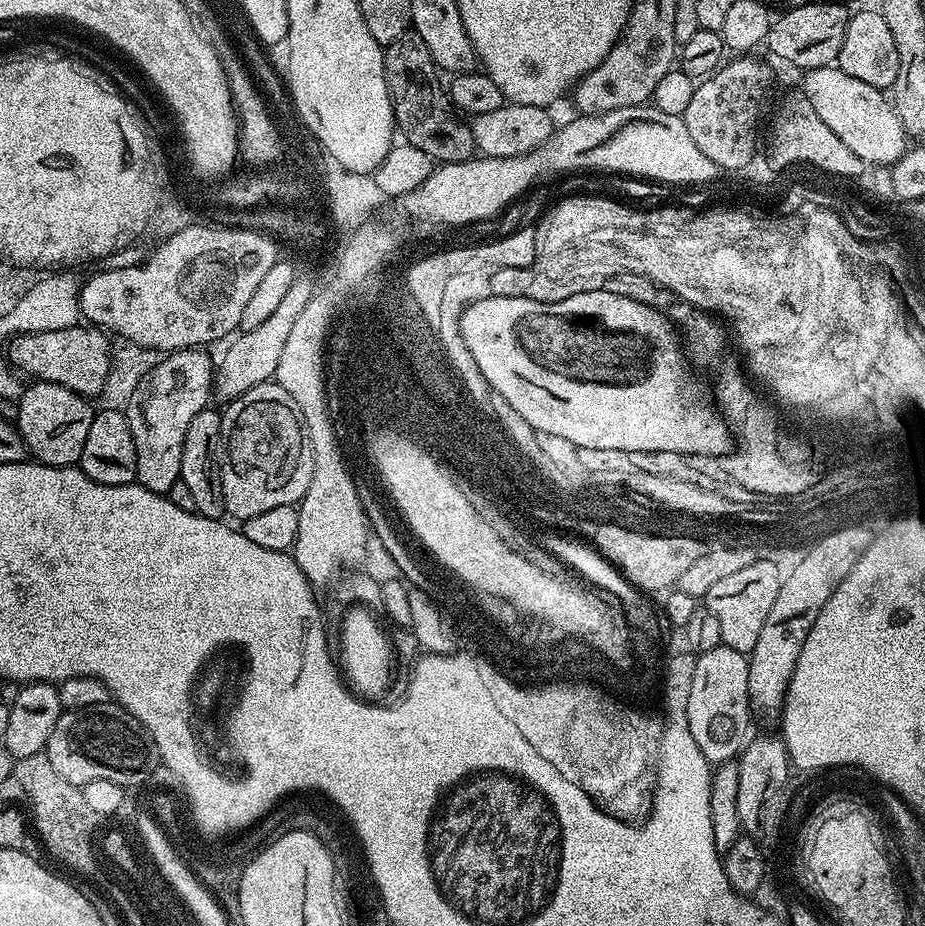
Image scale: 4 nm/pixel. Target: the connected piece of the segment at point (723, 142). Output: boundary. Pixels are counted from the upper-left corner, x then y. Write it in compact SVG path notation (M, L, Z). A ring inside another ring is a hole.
M752 54L737 55L721 64L711 76L703 77L683 114L684 125L698 130L702 154L723 170L749 167L758 152L756 131L760 128L760 115L772 88L772 68L766 61L754 57Z

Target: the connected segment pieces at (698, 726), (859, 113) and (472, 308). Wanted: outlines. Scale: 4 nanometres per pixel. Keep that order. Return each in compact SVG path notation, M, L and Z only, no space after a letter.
M720 644L714 650L706 650L696 656L694 683L690 686L688 703L688 725L698 750L708 759L709 764L727 764L735 761L747 742L747 727L751 725L752 713L748 707L748 656L743 652Z
M835 66L810 68L803 76L802 95L814 106L818 117L850 146L858 158L864 160L865 165L890 166L904 152L906 133L903 123L881 89L866 86L866 82L850 78L850 74Z
M603 287L574 294L563 298L562 301L550 302L535 300L532 297L500 297L489 294L463 309L460 315L460 337L464 339L466 350L470 350L481 375L502 399L510 402L510 406L518 414L522 414L522 418L526 418L526 422L530 422L530 426L534 426L538 432L566 438L566 442L570 442L573 449L604 450L619 447L620 451L640 451L649 454L681 452L684 456L727 457L733 447L732 436L728 433L727 426L719 420L721 417L708 408L695 408L694 405L688 404L688 396L684 393L688 388L688 360L684 357L685 345L682 343L677 325L664 312L650 305L640 304L640 312L636 312L639 304L638 301L632 301L621 294L608 293Z

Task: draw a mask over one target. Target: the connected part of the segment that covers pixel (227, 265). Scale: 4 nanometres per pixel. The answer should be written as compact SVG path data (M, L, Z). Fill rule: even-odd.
M189 224L176 234L163 239L154 249L154 254L140 262L136 267L121 268L119 270L98 270L94 276L88 277L81 283L81 288L78 293L78 310L87 319L93 327L100 327L113 335L118 334L124 337L127 343L137 346L151 348L159 352L180 351L186 348L205 347L210 345L212 341L218 339L227 339L231 337L240 327L243 308L247 305L248 299L254 294L256 287L262 282L263 275L276 264L280 258L280 253L276 248L275 242L262 231L250 226L217 226L211 224Z

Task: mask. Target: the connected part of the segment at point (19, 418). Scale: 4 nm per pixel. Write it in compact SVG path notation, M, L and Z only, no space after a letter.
M38 380L24 389L19 403L15 405L14 423L22 434L24 445L39 463L66 468L80 463L82 446L90 435L90 422L94 415L89 401L66 386Z

